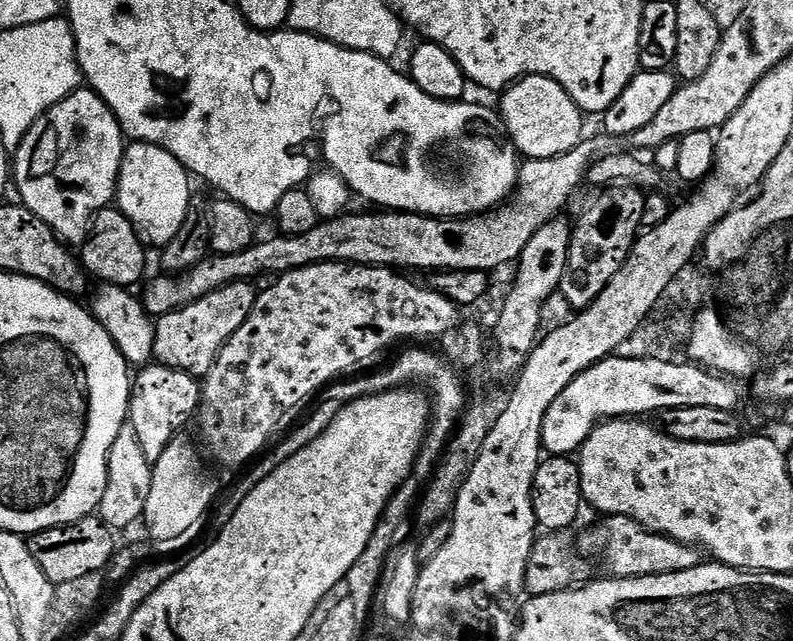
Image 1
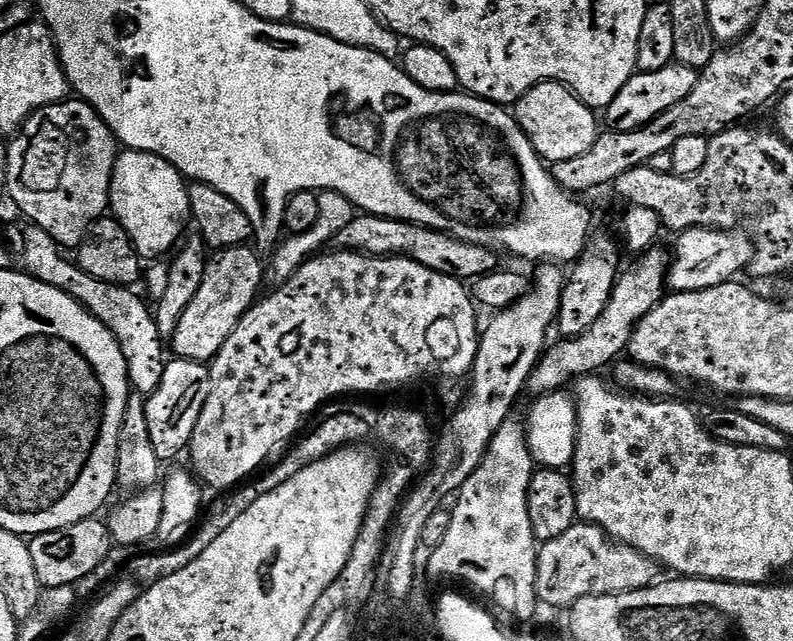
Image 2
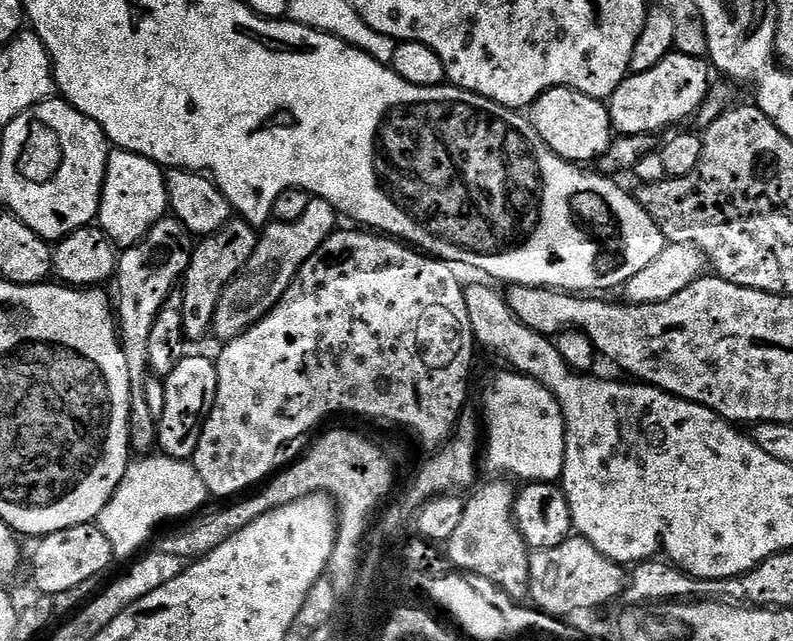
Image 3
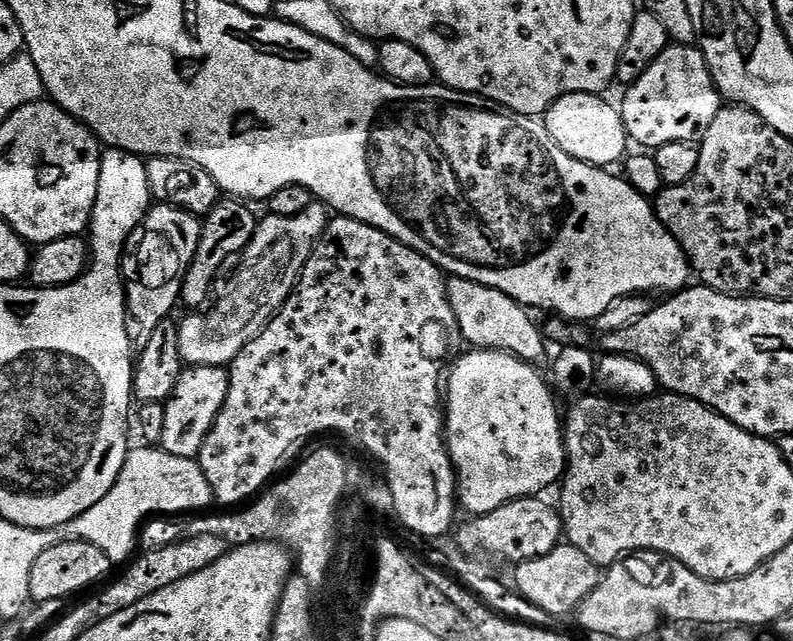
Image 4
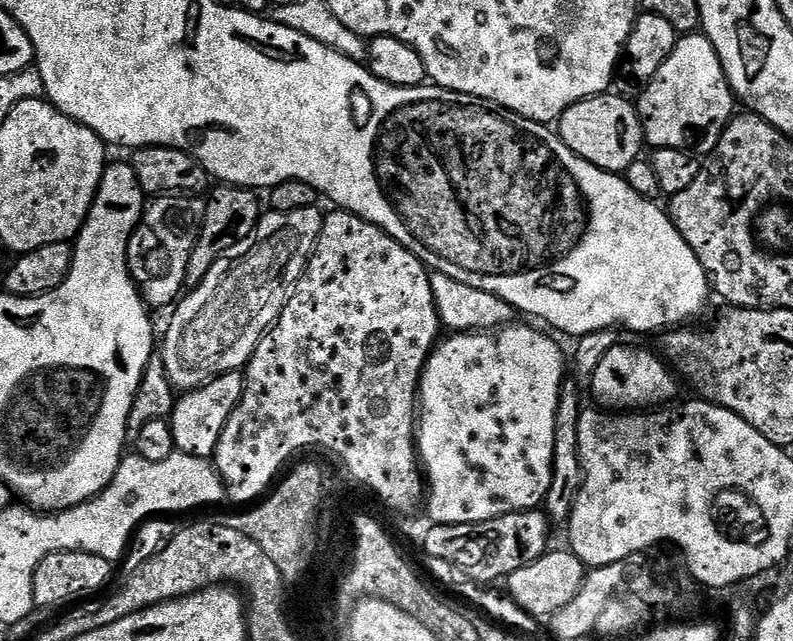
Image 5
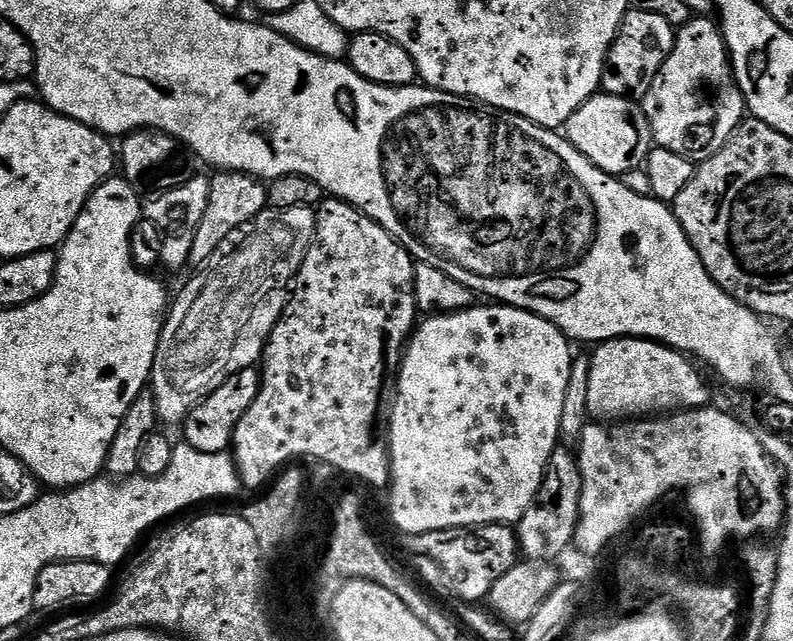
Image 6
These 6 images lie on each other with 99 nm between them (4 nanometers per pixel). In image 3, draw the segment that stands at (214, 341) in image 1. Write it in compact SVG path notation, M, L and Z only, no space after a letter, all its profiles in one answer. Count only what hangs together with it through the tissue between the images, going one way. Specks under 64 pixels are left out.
M233 218L212 236L203 237L193 247L192 261L182 277L182 326L184 335L189 341L200 340L212 331L214 310L218 310L218 298L222 298L222 290L250 262L250 254L254 254L257 229L244 220Z

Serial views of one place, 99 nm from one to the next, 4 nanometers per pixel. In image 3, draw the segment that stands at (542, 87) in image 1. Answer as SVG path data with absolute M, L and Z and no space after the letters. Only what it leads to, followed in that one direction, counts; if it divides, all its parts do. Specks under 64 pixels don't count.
M572 88L546 90L532 103L530 119L544 145L569 162L599 161L614 139L607 103L575 92Z

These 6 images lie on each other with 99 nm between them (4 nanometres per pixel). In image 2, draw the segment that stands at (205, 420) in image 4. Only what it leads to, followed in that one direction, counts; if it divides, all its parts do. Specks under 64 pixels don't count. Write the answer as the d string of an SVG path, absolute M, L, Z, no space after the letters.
M172 358L167 361L165 374L158 388L146 396L144 401L147 429L157 458L161 462L184 456L192 440L194 426L198 426L198 414L206 406L210 390L209 365L199 360Z

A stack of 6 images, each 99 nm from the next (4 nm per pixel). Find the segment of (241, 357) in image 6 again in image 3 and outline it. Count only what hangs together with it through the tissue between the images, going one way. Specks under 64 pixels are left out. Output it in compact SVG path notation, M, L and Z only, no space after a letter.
M313 198L310 206L306 206L306 214L302 214L298 222L269 223L259 233L254 254L250 254L250 262L246 262L242 271L222 290L222 298L218 298L218 310L214 310L211 335L217 336L220 342L227 342L238 338L238 334L257 324L279 302L282 294L286 294L292 279L298 274L300 267L314 254L314 250L318 250L318 246L322 246L322 242L326 242L326 238L337 231L336 220L338 221L338 213L330 202Z

